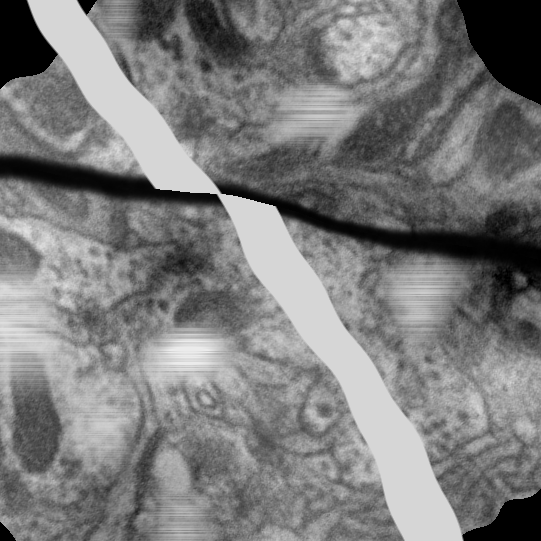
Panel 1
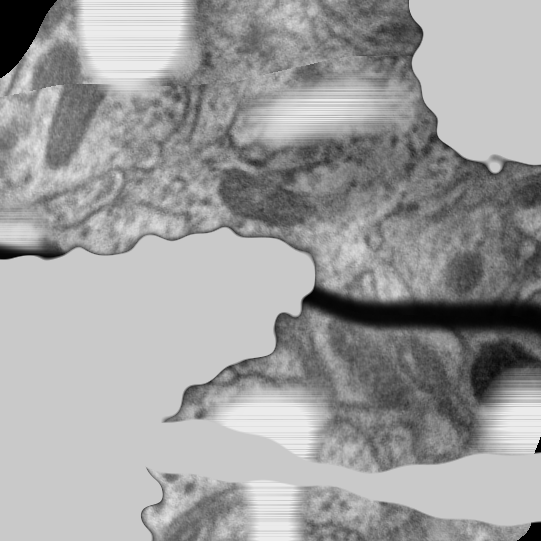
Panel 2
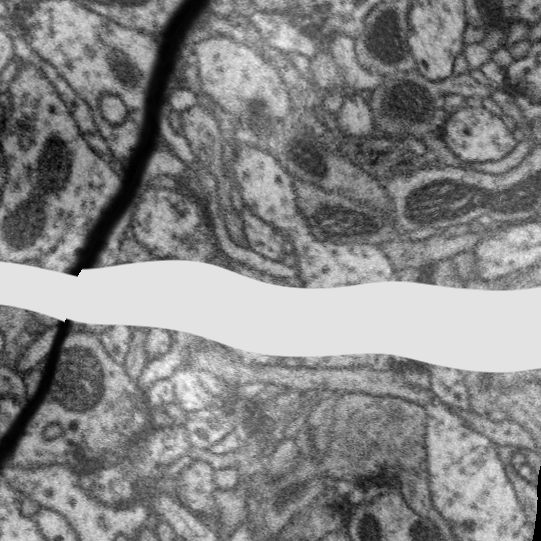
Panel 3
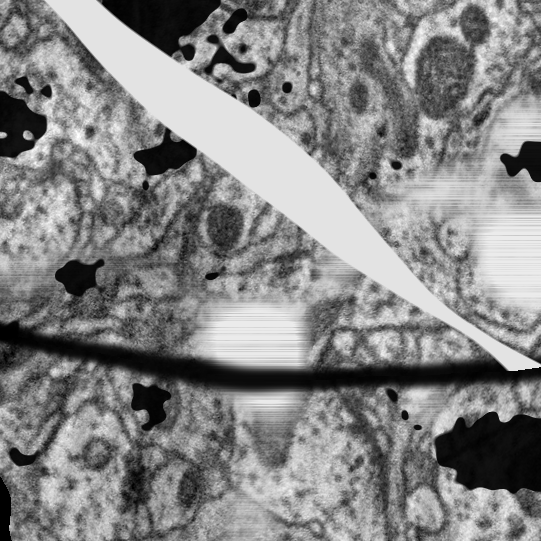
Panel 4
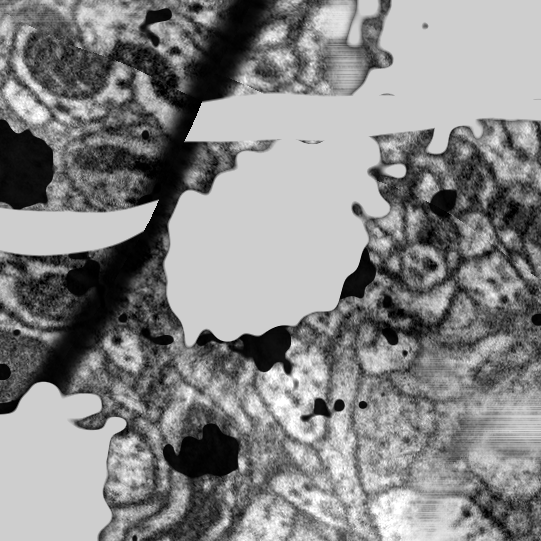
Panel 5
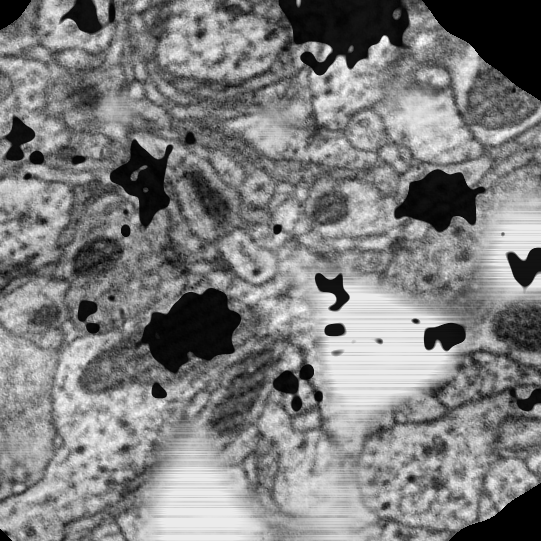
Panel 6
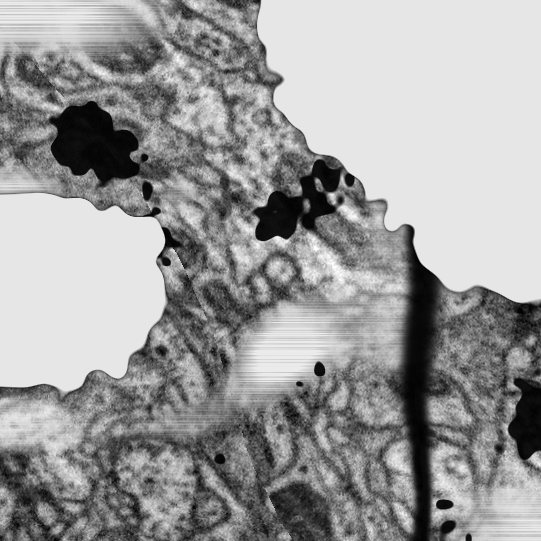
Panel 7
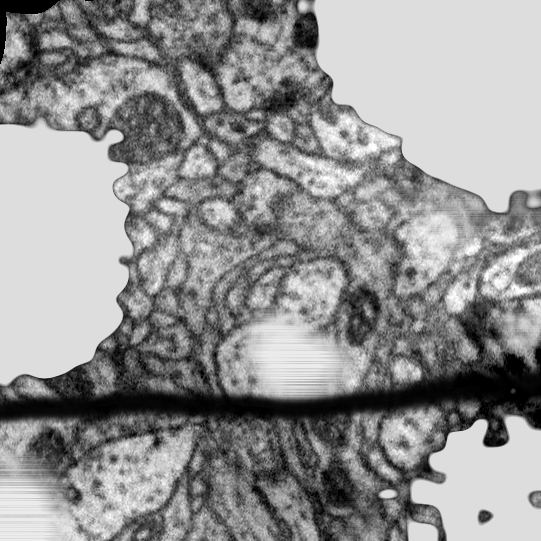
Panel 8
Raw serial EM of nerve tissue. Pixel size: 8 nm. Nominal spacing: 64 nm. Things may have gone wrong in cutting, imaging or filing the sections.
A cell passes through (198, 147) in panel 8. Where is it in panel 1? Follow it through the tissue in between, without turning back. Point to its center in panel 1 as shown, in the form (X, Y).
(194, 383)

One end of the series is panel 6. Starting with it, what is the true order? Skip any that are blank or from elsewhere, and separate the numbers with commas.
6, 4, 7, 2, 1, 5, 3, 8

